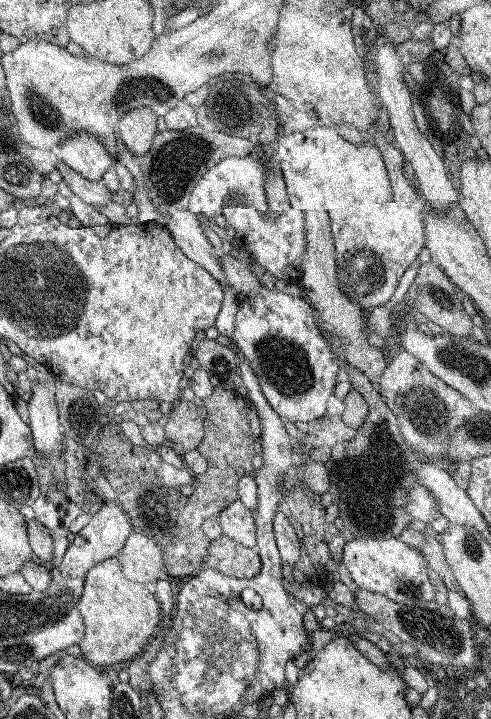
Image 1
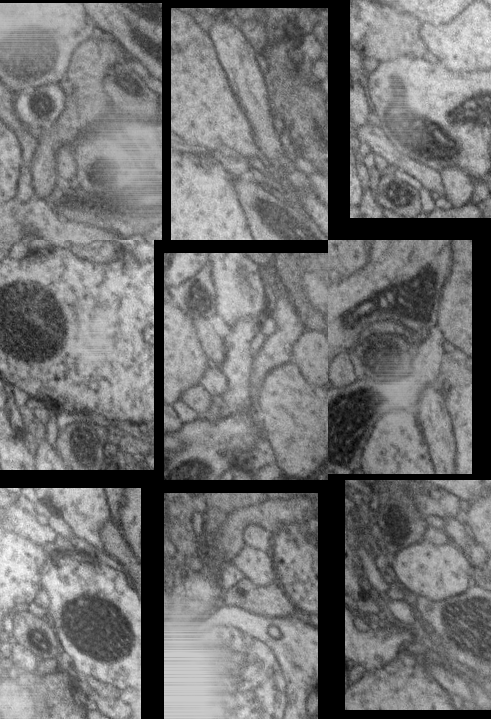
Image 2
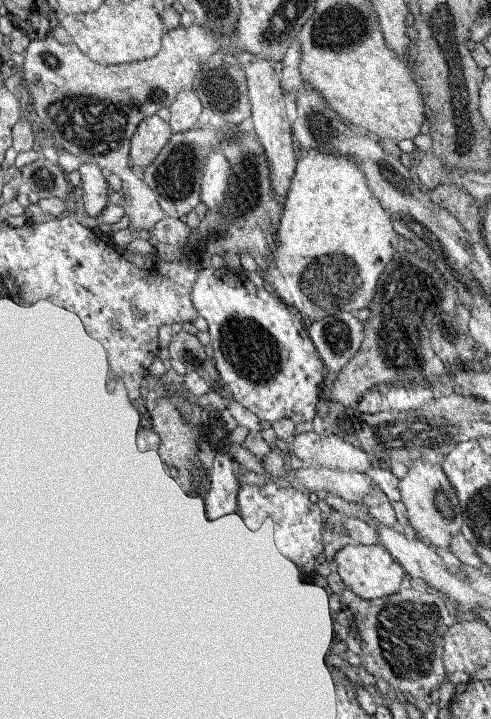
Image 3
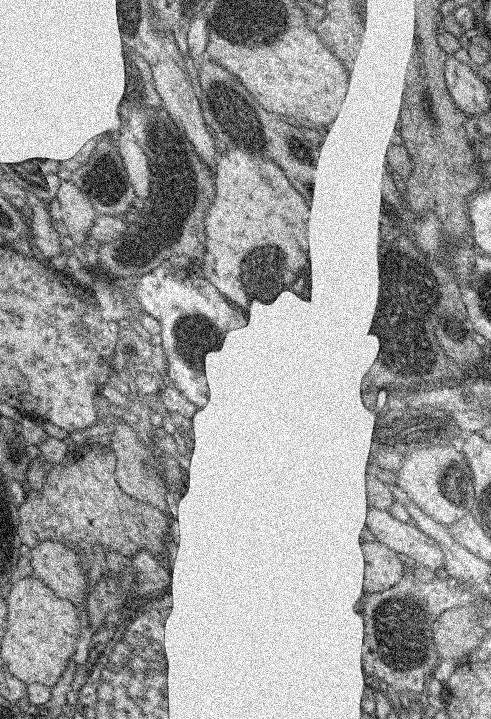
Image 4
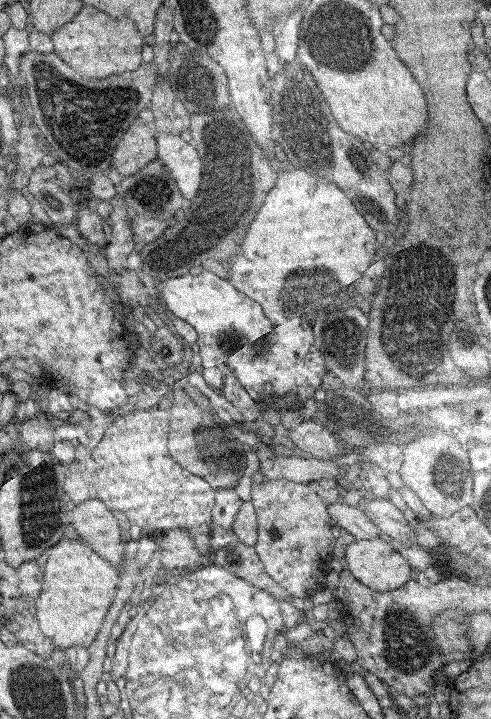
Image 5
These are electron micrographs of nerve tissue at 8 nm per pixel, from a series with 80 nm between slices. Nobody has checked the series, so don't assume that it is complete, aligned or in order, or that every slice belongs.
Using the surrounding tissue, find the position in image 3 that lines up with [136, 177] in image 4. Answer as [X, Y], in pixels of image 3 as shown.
[202, 178]

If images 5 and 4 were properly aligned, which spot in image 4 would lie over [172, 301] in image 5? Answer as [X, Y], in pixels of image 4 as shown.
[135, 296]

